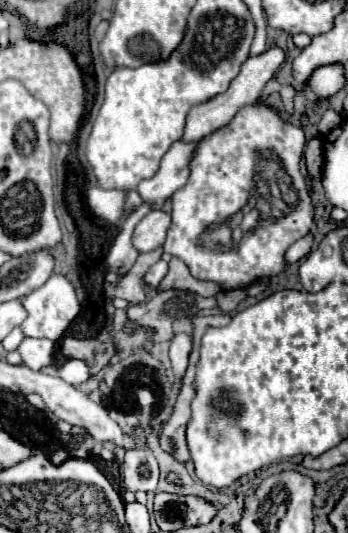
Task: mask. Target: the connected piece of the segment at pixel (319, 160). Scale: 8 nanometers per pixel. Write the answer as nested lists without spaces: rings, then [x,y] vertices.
[[[312,138],[312,140],[306,144],[304,158],[306,158],[306,168],[308,168],[310,176],[316,178],[316,180],[320,180],[320,172],[322,172],[322,164],[324,164],[322,140],[320,140],[320,138]]]

